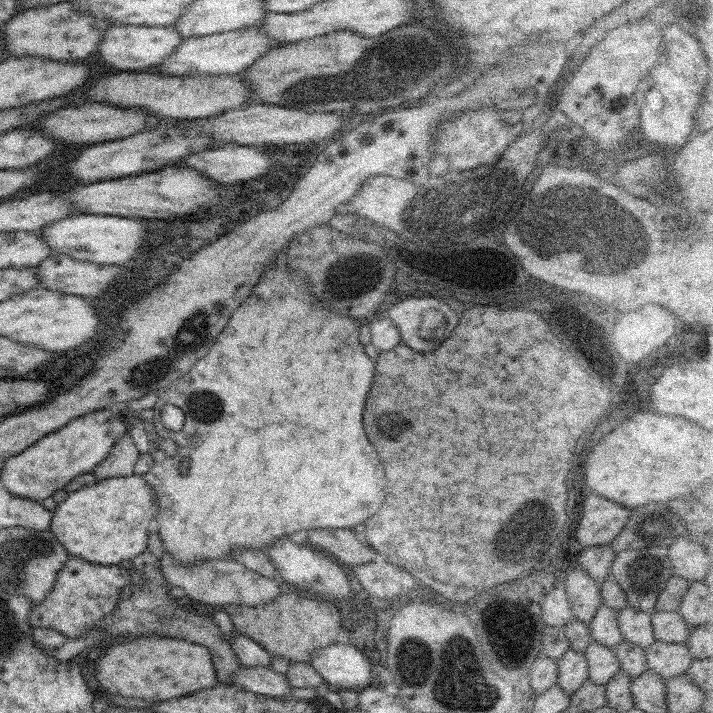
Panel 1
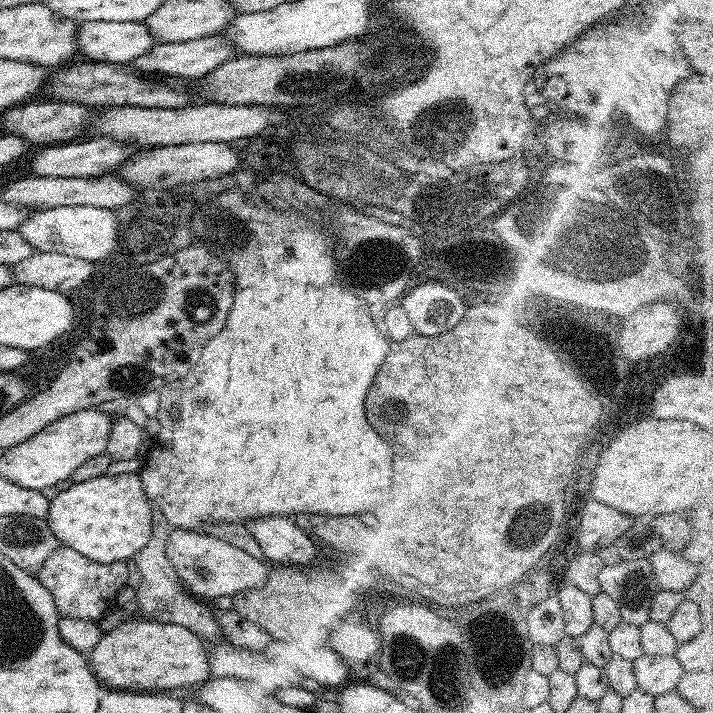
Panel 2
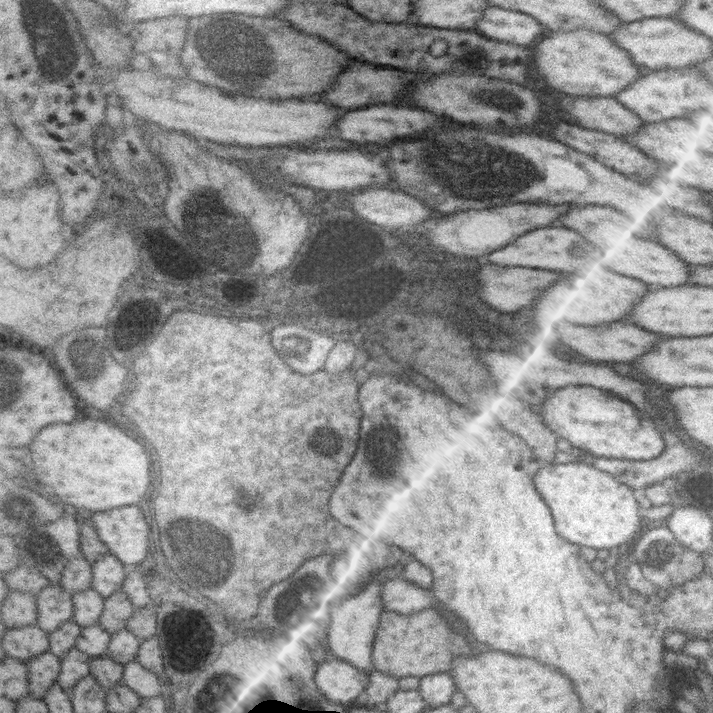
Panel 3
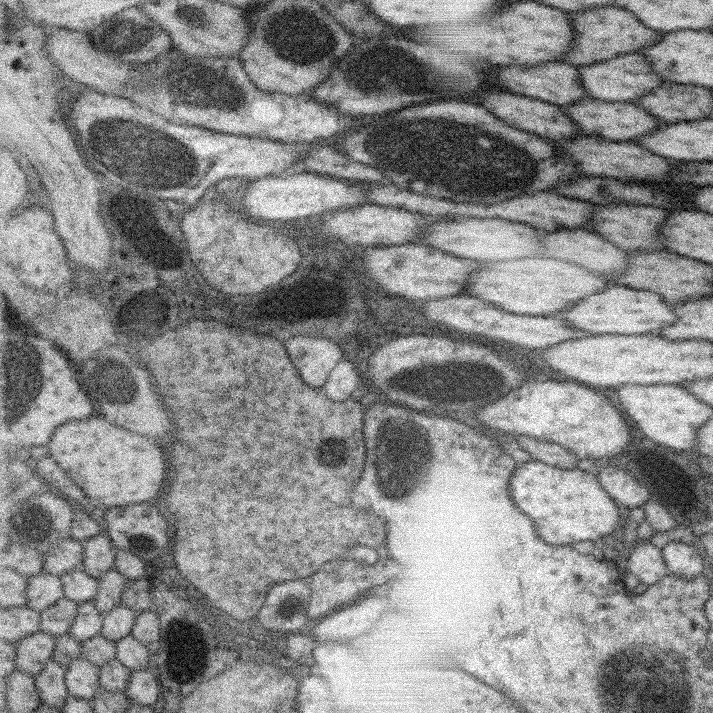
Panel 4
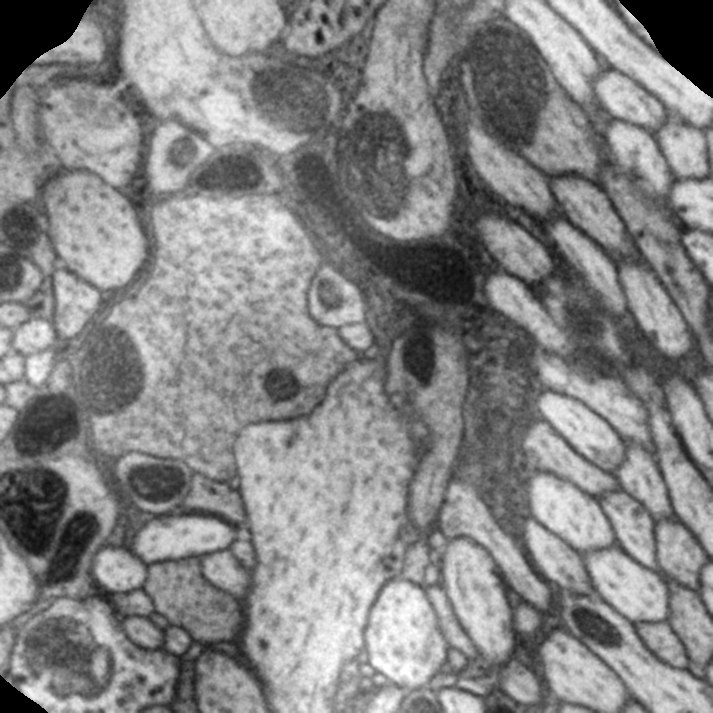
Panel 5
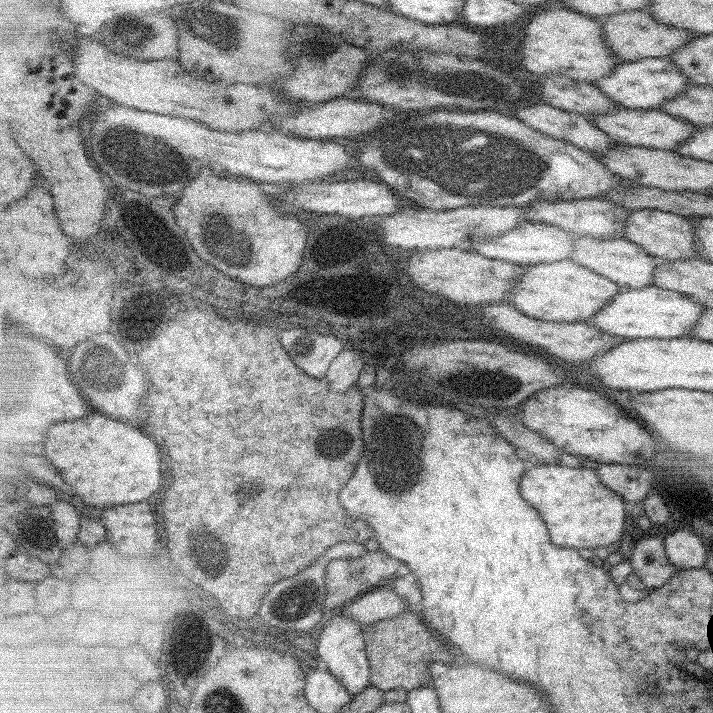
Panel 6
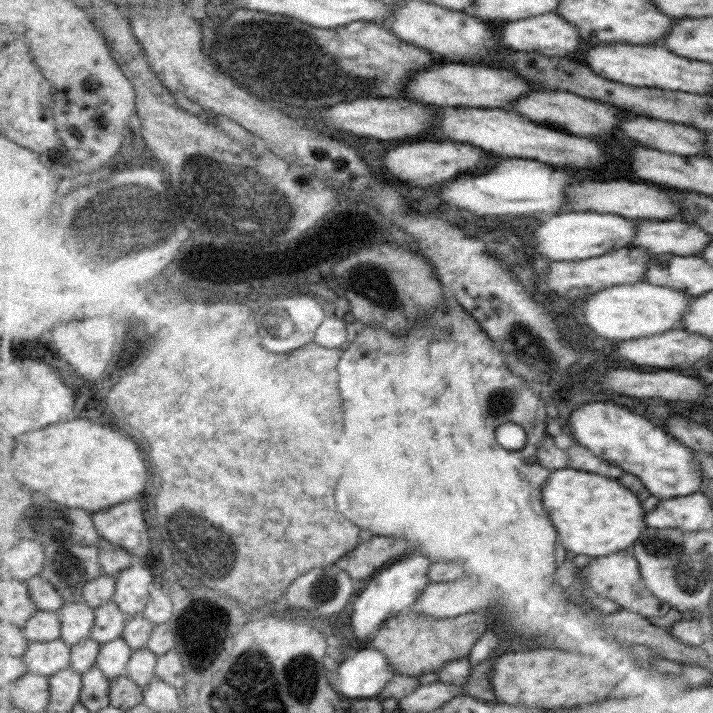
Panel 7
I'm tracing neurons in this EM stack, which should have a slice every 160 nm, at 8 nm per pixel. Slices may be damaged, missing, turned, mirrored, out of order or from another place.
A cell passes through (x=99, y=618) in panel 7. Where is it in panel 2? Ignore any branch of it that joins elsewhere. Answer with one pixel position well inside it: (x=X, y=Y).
(x=592, y=646)

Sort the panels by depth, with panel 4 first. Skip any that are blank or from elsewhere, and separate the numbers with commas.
4, 6, 3, 5, 7, 1, 2

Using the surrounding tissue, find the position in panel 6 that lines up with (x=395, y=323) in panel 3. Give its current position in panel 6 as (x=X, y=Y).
(x=399, y=318)

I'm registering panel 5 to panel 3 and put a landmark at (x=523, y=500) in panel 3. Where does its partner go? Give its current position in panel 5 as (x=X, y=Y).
(x=361, y=577)

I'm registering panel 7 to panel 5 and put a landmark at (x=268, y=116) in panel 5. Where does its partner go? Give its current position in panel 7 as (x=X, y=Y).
(x=114, y=252)

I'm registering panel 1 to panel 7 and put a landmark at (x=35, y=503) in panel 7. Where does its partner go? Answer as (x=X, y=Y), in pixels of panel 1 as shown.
(x=683, y=498)

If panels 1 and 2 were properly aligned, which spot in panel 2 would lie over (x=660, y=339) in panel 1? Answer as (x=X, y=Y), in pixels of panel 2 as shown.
(x=655, y=347)

